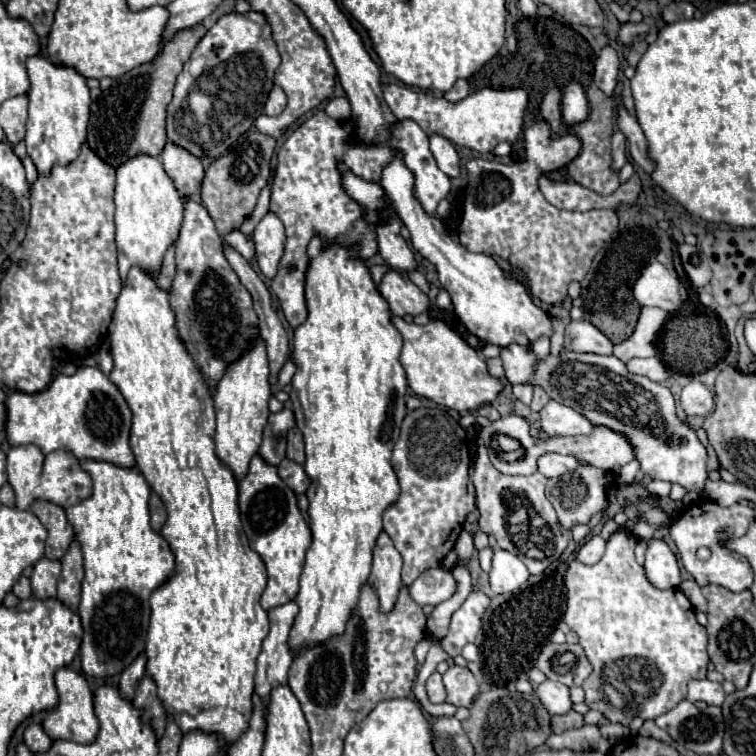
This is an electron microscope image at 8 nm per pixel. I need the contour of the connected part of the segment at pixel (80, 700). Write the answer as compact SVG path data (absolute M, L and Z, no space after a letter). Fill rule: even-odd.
M61 667L55 673L55 685L59 693L59 703L55 709L49 711L49 715L43 719L43 727L51 739L69 739L77 743L91 743L97 737L99 721L93 711L93 695L89 689L89 683L81 673L75 673L69 667Z

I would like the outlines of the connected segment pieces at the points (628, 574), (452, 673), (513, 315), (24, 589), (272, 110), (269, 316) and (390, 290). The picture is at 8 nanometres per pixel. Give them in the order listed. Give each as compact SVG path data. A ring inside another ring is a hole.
M617 529L609 541L605 555L595 565L579 563L577 559L569 563L565 575L567 587L567 609L565 623L571 631L579 635L587 659L593 665L593 673L585 679L585 703L589 709L601 711L611 723L629 725L635 715L643 719L659 717L671 711L679 701L687 697L687 683L691 679L705 679L709 653L707 653L707 629L697 623L691 601L681 589L661 591L645 579L645 569L635 561L637 537L627 529ZM605 685L613 687L613 699L623 699L623 703L613 705L605 695Z
M453 665L443 675L443 685L447 689L447 703L453 703L457 707L471 707L473 699L479 693L479 681L477 677L467 669Z
M395 151L393 159L383 167L381 187L391 199L391 205L401 217L403 225L409 229L415 251L419 251L429 263L435 265L441 287L451 295L455 313L461 323L481 341L489 341L499 347L509 343L529 347L543 335L551 337L553 321L541 307L533 303L533 297L525 283L513 271L503 271L491 255L471 253L461 247L461 243L453 241L441 219L425 215L425 209L421 207L421 203L417 203L417 197L413 195L413 183L413 173L405 167L403 155Z
M21 575L21 577L17 579L17 583L13 585L13 593L15 593L19 599L31 597L31 583L29 583L29 579L27 579L25 575Z
M275 85L275 87L271 89L271 93L269 93L267 103L265 103L265 113L267 113L267 115L281 115L283 109L285 109L285 105L287 105L285 91L283 91L279 85Z
M223 247L223 249L225 249L225 257L227 257L229 265L239 275L241 283L245 285L245 289L253 297L253 309L255 309L255 313L259 317L259 331L261 331L261 337L267 343L271 383L275 383L279 369L283 367L283 363L287 361L287 355L289 355L289 337L287 337L287 331L281 325L279 315L273 311L273 307L271 307L271 295L269 295L265 283L255 273L255 269L235 249L229 249L229 247Z
M397 271L385 273L383 281L379 283L379 291L389 301L389 307L391 307L393 315L415 317L415 315L421 315L429 309L427 293L423 293L413 281L405 279Z

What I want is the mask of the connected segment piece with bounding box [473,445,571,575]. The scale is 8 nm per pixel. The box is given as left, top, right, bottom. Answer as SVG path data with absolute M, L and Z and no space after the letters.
M478 446L476 458L474 461L473 485L476 492L476 505L481 517L479 517L479 529L483 533L493 533L497 539L497 545L501 549L507 549L511 553L515 553L529 569L531 575L539 575L543 573L553 561L557 561L561 557L561 553L565 551L569 539L571 539L571 531L563 529L553 505L547 501L545 497L545 477L541 473L533 473L529 477L523 475L503 475L501 471L497 471L491 461L489 461L488 449L485 446Z

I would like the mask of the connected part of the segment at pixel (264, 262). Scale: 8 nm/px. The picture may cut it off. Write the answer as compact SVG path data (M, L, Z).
M267 213L261 219L261 223L255 227L253 241L257 249L255 259L263 275L273 279L273 275L277 275L279 259L285 249L285 231L283 231L283 223L279 221L279 217L273 213Z

